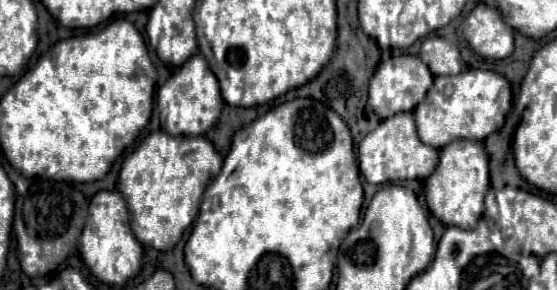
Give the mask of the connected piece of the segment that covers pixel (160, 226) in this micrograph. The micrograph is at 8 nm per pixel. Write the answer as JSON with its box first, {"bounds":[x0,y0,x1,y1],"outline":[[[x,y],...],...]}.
{"bounds":[118,132,222,250],"outline":[[[154,132],[142,140],[124,160],[118,174],[118,190],[128,202],[134,236],[144,246],[170,250],[198,216],[202,194],[214,178],[216,168],[222,168],[222,156],[204,136],[168,136],[166,132]]]}

